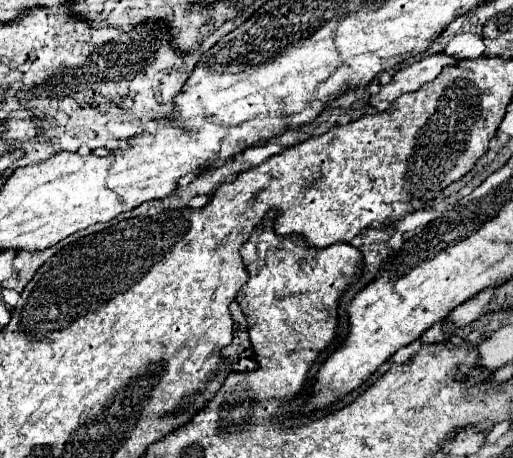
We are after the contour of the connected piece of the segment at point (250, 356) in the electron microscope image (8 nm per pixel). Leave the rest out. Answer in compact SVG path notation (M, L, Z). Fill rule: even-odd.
M245 325L236 326L232 344L224 348L224 358L232 360L234 370L256 370L258 368L250 338L248 338L248 328Z

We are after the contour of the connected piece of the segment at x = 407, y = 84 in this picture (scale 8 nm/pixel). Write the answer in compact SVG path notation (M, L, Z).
M442 52L440 54L428 54L426 58L410 64L410 66L406 66L402 70L398 70L392 76L392 80L386 86L382 86L376 96L370 98L370 104L378 112L388 110L390 104L398 96L402 96L406 92L416 92L422 84L432 82L440 74L440 70L444 66L450 66L450 64L456 64L456 62L458 62L458 58L448 56L448 54L442 54Z

